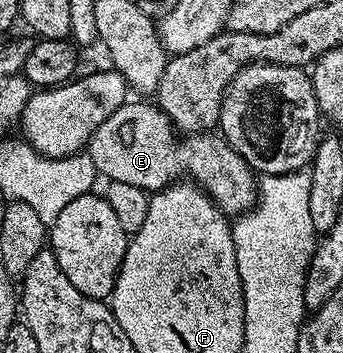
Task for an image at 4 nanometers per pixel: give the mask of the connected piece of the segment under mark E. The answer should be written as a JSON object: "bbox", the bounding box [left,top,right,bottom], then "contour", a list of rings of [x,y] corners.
{"bbox":[86,102,258,218],"contour":[[[126,102],[120,108],[111,109],[105,116],[108,117],[93,130],[86,148],[86,155],[92,159],[97,173],[105,181],[127,182],[130,186],[138,186],[149,194],[155,194],[187,178],[197,188],[201,188],[229,218],[239,218],[255,205],[258,199],[257,173],[249,168],[248,163],[232,149],[223,135],[188,134],[181,138],[168,117],[152,102],[149,104]]]}

